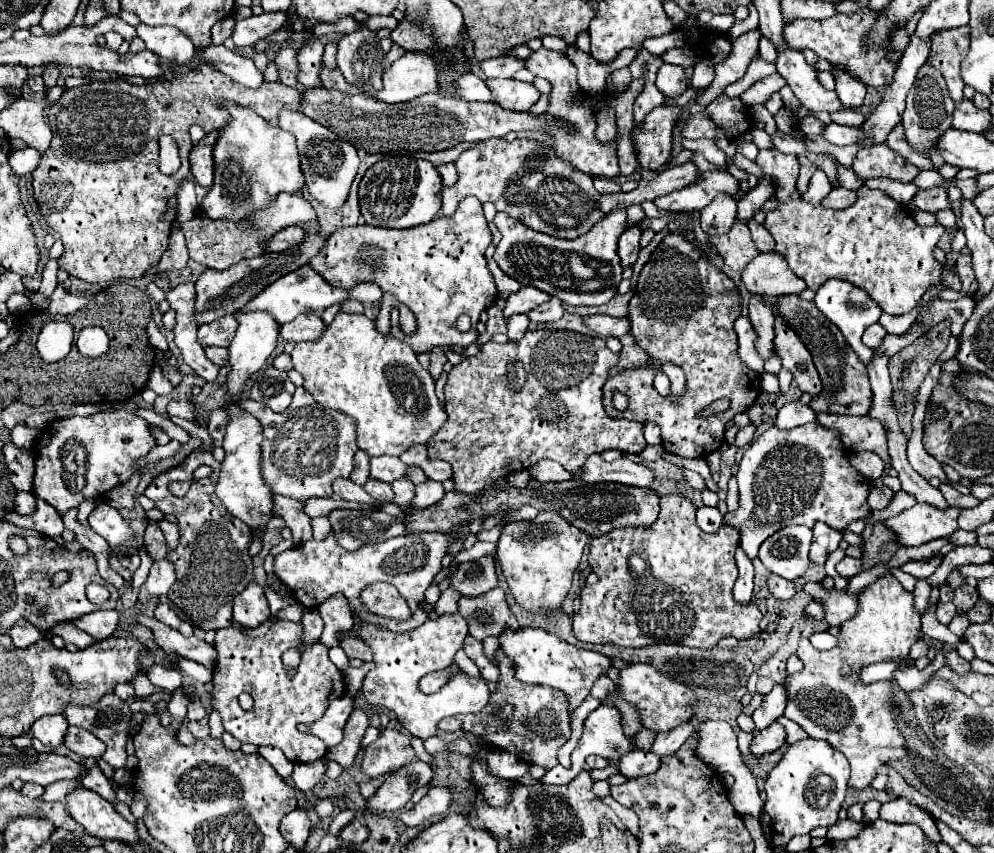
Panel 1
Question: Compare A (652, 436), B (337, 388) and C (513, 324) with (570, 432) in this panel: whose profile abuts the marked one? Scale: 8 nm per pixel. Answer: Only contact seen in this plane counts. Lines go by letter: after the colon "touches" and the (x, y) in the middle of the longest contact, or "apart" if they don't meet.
A: touches (644, 435)
B: touches (439, 428)
C: touches (520, 339)

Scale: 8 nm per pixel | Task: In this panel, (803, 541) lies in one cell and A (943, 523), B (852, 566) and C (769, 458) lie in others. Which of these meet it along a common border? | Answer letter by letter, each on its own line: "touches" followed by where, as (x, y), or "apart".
A: apart
B: apart
C: touches (780, 529)

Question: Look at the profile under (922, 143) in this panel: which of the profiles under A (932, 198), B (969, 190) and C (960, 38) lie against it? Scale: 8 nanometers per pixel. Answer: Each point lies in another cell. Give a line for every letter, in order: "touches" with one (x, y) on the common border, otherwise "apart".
A: apart
B: apart
C: touches (943, 79)

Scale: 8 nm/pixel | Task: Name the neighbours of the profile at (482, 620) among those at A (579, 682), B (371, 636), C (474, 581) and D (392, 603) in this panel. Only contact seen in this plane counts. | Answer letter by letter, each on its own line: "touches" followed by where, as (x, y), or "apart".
A: touches (509, 629)
B: touches (465, 621)
C: touches (480, 593)
D: apart

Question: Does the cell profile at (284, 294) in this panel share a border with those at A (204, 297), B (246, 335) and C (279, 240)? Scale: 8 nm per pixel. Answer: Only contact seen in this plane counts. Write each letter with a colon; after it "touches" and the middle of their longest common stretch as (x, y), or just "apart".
A: touches (272, 283)
B: touches (266, 312)
C: apart

